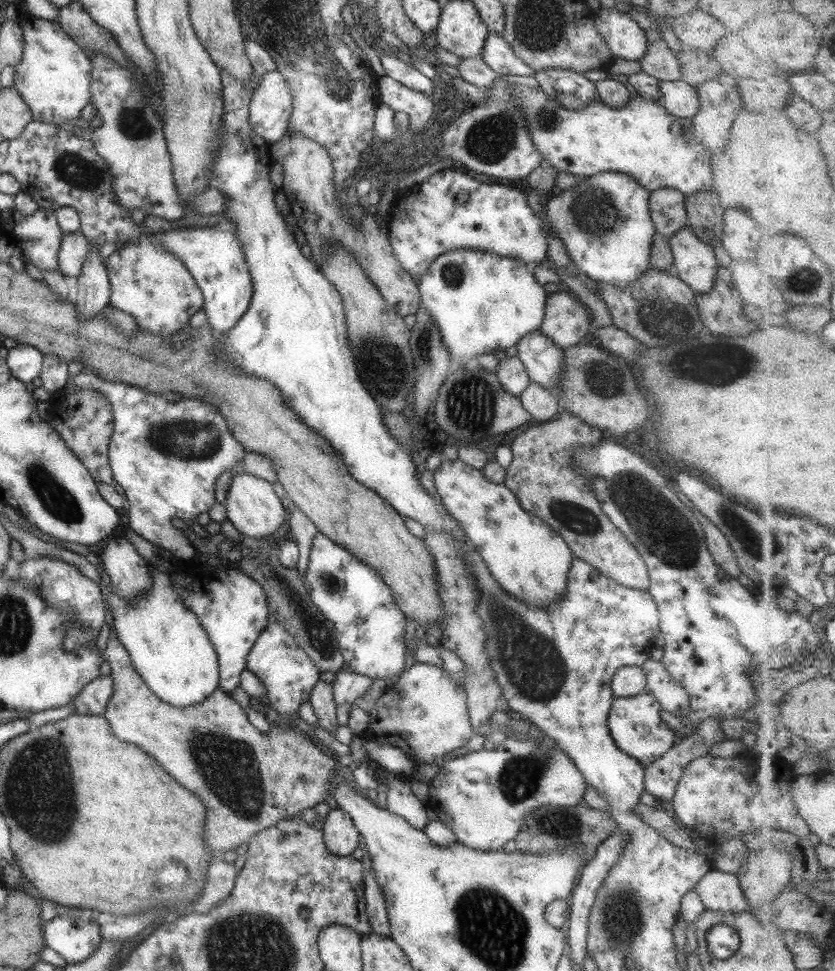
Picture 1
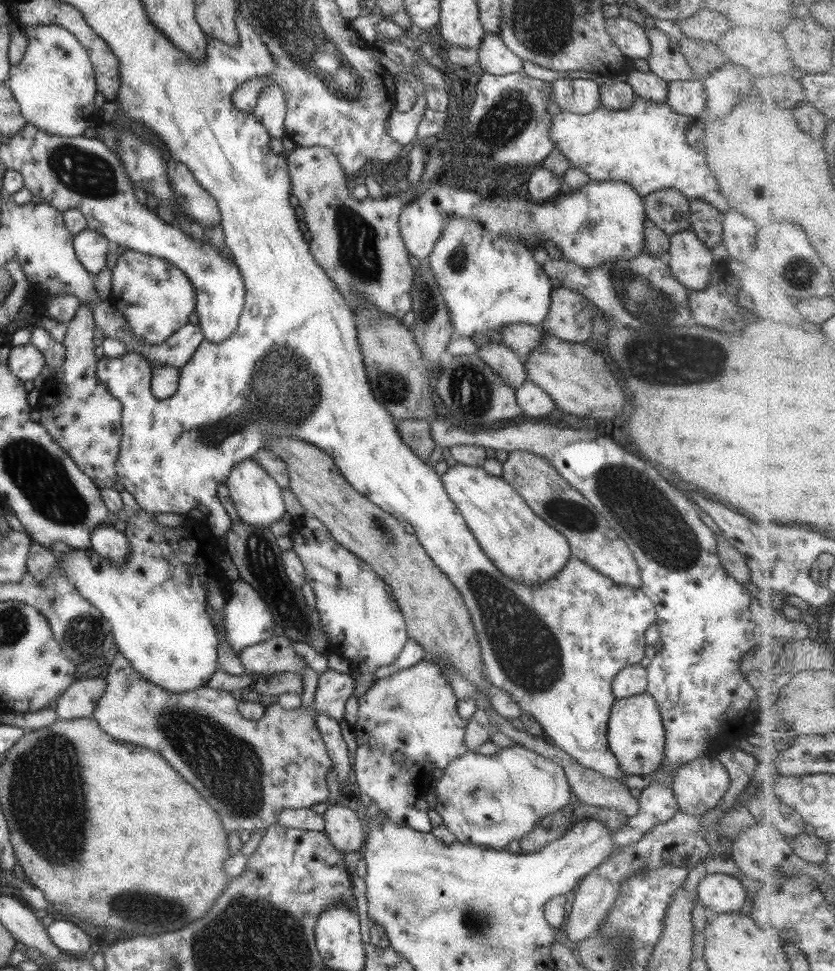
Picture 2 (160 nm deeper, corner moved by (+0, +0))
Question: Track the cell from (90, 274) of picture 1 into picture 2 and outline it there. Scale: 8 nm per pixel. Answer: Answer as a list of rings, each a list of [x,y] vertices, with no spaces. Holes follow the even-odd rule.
[[[80,304],[74,317],[67,323],[66,333],[62,345],[64,348],[62,363],[58,369],[51,373],[50,378],[39,389],[38,408],[40,418],[38,423],[45,429],[58,445],[65,450],[69,458],[75,463],[75,467],[87,476],[97,489],[115,488],[117,484],[117,474],[115,474],[115,464],[118,459],[120,449],[119,443],[122,435],[120,425],[121,405],[120,402],[97,380],[96,362],[93,353],[93,317],[88,304]]]

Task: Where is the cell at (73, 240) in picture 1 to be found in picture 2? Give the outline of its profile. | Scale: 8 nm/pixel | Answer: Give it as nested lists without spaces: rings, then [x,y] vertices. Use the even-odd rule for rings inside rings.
[[[87,228],[75,234],[72,243],[79,264],[92,276],[103,270],[107,253],[114,249],[102,234]]]

